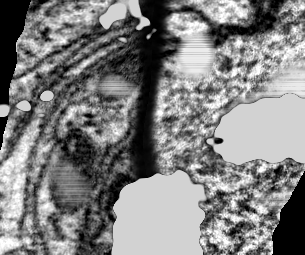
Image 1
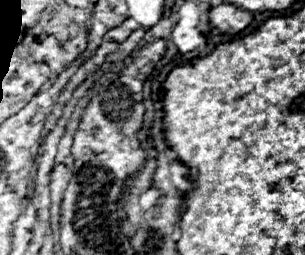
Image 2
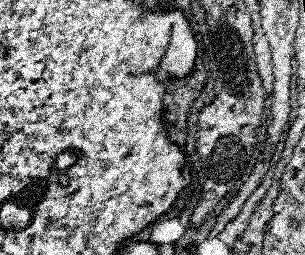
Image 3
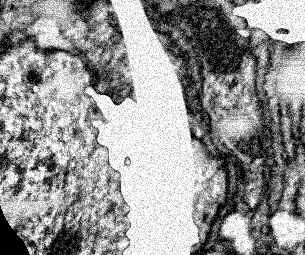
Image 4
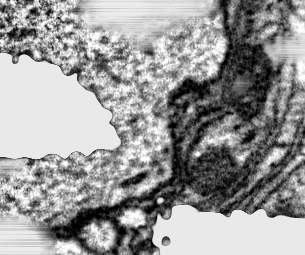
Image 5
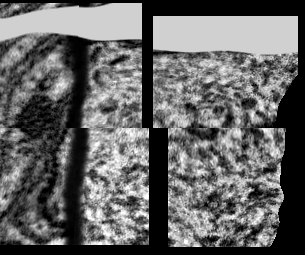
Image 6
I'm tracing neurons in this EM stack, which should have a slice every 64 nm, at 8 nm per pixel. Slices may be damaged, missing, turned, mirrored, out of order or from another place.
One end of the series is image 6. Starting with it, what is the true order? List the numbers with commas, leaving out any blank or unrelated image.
6, 5, 3, 1, 4, 2

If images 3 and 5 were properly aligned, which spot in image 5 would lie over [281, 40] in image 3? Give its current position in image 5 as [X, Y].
[303, 76]

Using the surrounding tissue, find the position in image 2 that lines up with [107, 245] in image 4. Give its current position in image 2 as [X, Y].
[253, 75]

